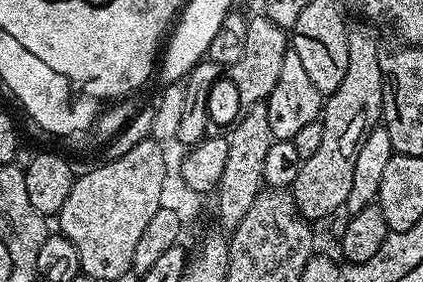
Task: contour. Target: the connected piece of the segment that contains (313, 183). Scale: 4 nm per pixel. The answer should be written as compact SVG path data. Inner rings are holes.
M351 26L346 32L348 37L348 70L344 72L344 81L325 100L320 121L324 125L324 134L320 146L312 157L302 160L302 168L292 184L292 194L298 212L305 219L317 221L326 219L333 211L342 211L352 190L352 176L356 170L356 157L360 145L368 133L379 126L382 117L382 70L380 69L380 46L378 39L369 31L371 28Z

